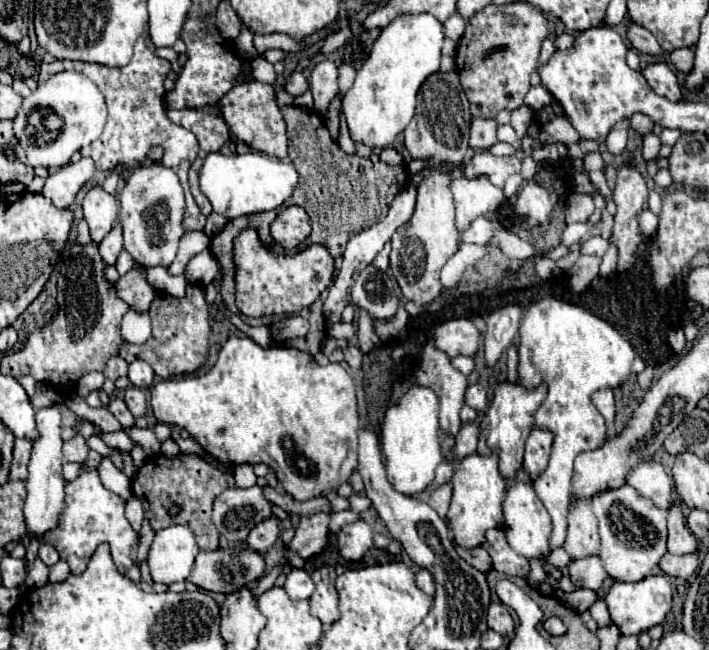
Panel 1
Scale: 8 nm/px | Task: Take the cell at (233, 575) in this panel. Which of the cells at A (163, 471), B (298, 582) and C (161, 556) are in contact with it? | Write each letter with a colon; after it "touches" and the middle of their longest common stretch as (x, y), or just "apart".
A: touches (209, 550)
B: apart
C: touches (192, 565)

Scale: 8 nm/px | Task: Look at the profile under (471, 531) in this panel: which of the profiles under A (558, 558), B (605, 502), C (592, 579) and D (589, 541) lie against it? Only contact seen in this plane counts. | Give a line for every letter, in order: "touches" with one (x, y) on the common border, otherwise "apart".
A: apart
B: apart
C: apart
D: apart

